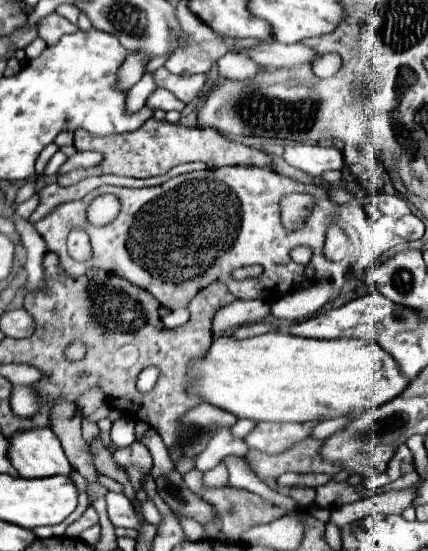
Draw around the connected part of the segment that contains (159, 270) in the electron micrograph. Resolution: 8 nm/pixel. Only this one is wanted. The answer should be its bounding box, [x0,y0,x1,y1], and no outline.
[35,166,369,310]

